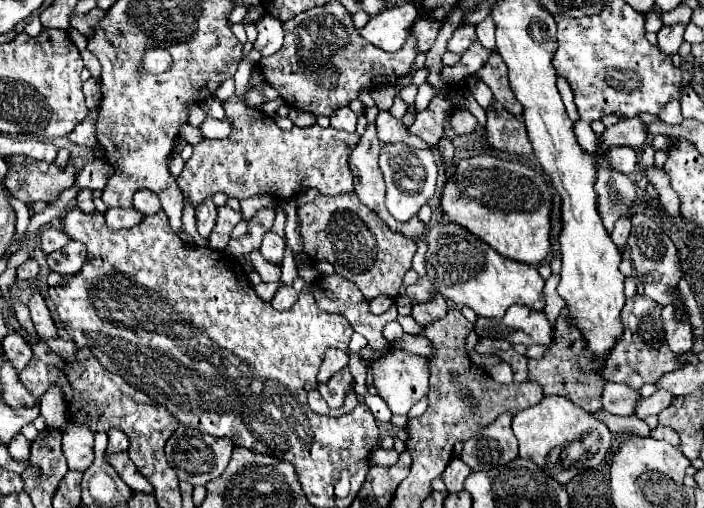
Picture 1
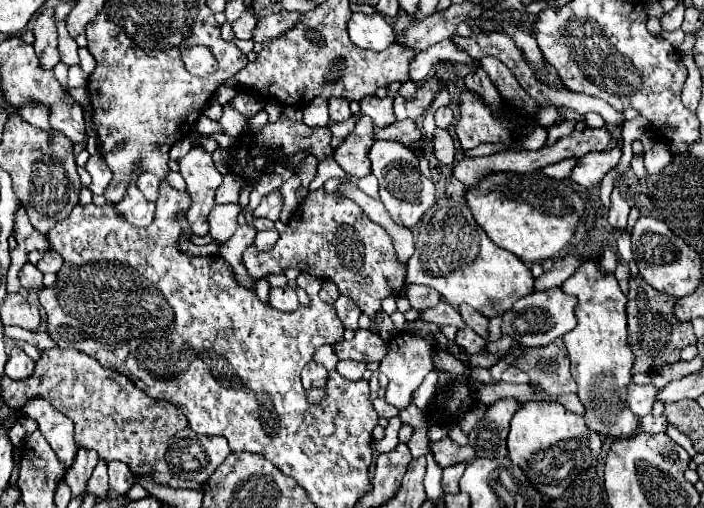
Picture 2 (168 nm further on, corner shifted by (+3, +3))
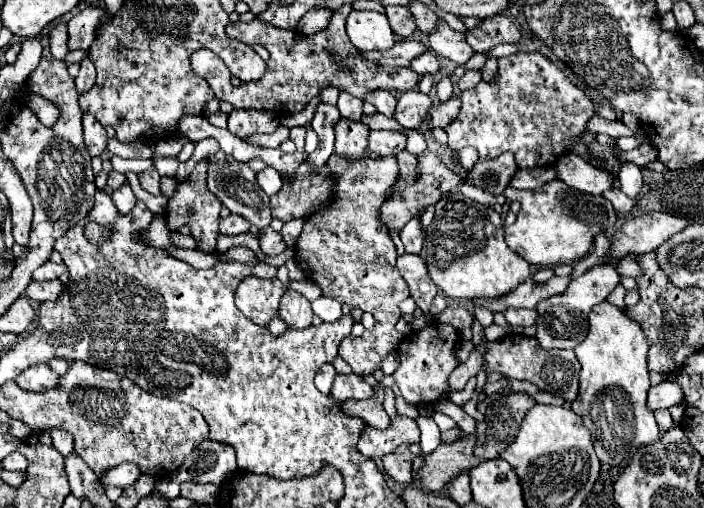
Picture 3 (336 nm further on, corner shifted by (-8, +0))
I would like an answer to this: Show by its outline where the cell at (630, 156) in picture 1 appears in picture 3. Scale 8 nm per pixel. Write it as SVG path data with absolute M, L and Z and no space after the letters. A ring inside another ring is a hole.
M577 154L561 156L559 162L555 164L555 174L569 188L575 188L587 194L597 196L611 188L611 176L601 168L595 168L589 162L581 160Z

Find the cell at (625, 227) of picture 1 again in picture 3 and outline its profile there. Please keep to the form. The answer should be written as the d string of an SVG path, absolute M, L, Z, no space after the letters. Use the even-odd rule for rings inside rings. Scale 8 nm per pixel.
M609 188L607 192L603 192L603 198L611 200L611 204L615 206L615 210L621 212L621 214L629 214L635 208L635 202L625 192L621 192L617 188Z

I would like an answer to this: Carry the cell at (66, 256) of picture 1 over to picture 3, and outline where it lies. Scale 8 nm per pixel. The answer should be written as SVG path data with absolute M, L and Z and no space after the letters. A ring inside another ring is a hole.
M47 262L47 264L43 264L41 268L37 268L37 270L31 274L31 278L33 278L33 282L55 280L55 278L59 278L59 276L63 274L63 270L65 270L65 264L53 264L53 262Z

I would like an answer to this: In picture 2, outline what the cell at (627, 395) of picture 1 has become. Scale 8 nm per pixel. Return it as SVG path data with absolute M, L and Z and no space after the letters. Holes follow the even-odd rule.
M630 383L626 389L626 405L628 409L632 409L632 413L636 413L636 417L644 417L652 411L654 405L654 395L656 395L656 387L652 385L636 385Z

